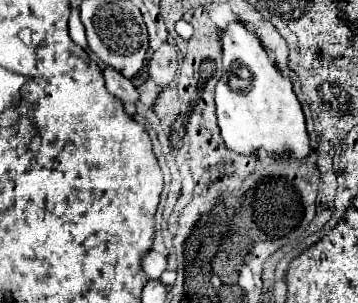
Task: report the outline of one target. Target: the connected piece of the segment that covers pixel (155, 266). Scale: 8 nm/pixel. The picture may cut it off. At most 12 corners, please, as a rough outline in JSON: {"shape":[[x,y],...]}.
{"shape":[[157,252],[143,258],[149,278],[159,278],[167,268],[167,258]]}

